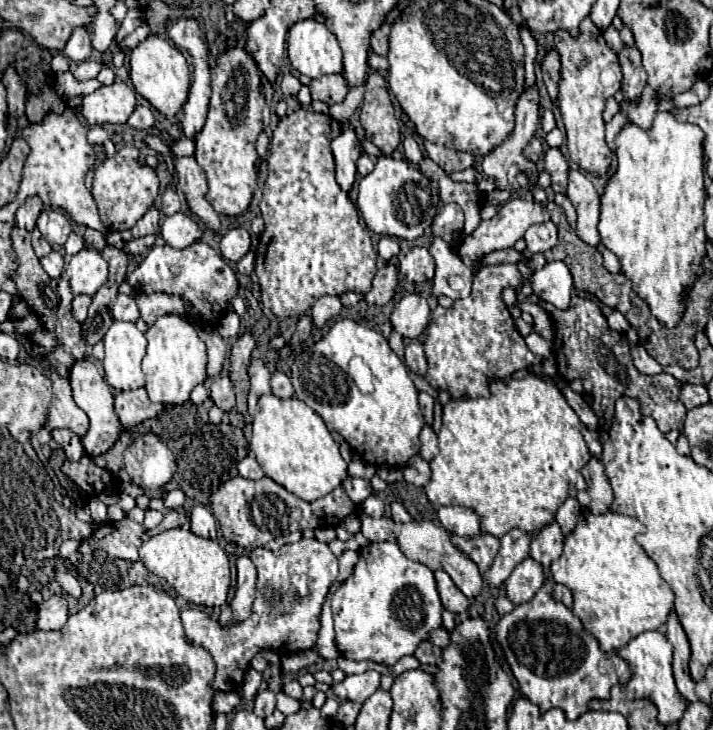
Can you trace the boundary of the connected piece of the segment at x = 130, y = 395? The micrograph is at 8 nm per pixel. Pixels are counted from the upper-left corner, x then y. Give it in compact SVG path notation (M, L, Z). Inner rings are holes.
M137 388L137 390L119 393L114 399L114 409L119 416L121 428L127 430L141 424L147 418L155 418L163 410L163 406L153 404L147 398L145 388Z

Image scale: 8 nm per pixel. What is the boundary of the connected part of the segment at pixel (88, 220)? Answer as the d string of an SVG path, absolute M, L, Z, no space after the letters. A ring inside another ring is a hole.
M67 108L61 116L49 114L41 124L31 124L21 132L23 140L31 146L31 154L23 170L23 200L39 196L43 204L51 208L63 208L77 224L85 224L99 232L107 232L97 214L97 204L91 192L85 188L85 174L95 164L95 152L87 142L87 126L79 120L73 108Z

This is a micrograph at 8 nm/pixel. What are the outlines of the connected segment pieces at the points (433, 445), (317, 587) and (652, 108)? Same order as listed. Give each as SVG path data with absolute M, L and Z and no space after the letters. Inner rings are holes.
M423 428L421 430L421 458L431 462L435 458L435 452L439 452L437 448L437 436L433 432L433 428Z
M301 538L299 542L285 544L279 550L267 550L267 548L255 548L249 552L249 558L257 566L259 578L257 578L257 596L253 602L251 616L241 624L229 624L227 628L221 628L219 622L211 620L203 610L199 608L187 608L181 612L181 622L185 626L185 636L193 646L205 648L213 660L215 660L215 678L211 680L213 690L221 692L237 692L241 690L243 676L249 668L249 660L261 652L263 648L269 648L273 652L289 654L289 652L301 652L311 650L317 642L319 632L319 616L321 616L321 604L329 590L329 586L337 578L337 558L329 550L327 544L315 540L315 538Z
M647 84L643 94L641 94L641 100L639 102L623 102L621 104L621 112L625 114L627 122L629 124L635 124L643 130L651 128L653 120L655 120L655 114L659 111L671 111L675 107L671 104L671 101L661 100L655 96L655 90Z

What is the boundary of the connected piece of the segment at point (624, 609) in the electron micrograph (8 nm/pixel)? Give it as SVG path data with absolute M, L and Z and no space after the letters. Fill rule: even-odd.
M605 512L599 516L581 514L575 530L565 538L565 548L561 558L551 564L553 580L565 584L573 592L573 608L571 608L573 614L581 620L583 628L587 628L587 632L591 632L591 636L599 640L603 652L617 652L641 632L657 630L661 624L665 624L669 612L673 610L675 596L671 588L659 576L657 564L635 542L635 536L641 532L645 532L645 526L631 516L615 512Z

